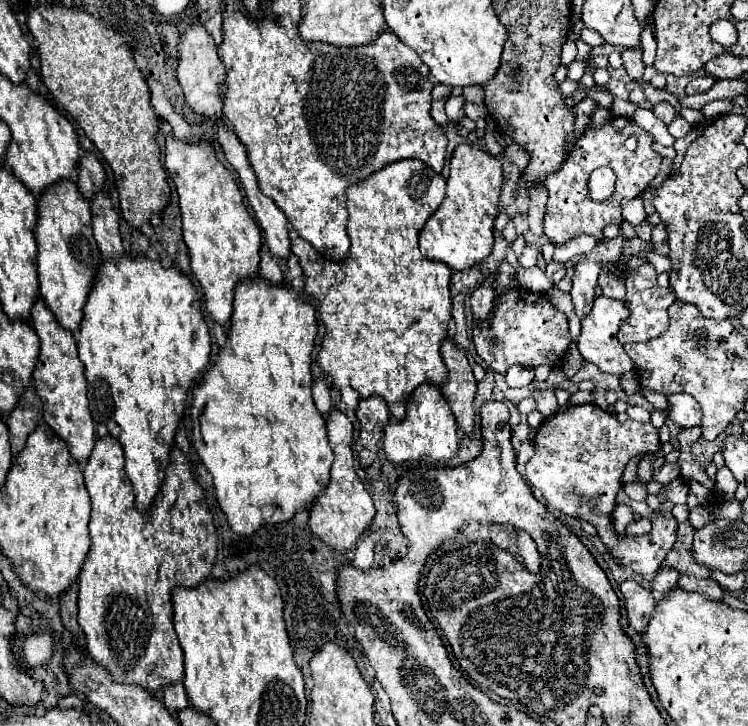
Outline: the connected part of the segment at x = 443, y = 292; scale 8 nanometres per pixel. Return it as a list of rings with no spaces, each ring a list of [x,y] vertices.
[[[399,160],[393,162],[389,166],[385,166],[383,170],[375,172],[371,178],[367,178],[365,182],[351,186],[347,190],[347,210],[349,210],[349,238],[351,238],[351,250],[347,260],[343,262],[329,262],[327,258],[319,258],[317,252],[299,236],[295,236],[291,240],[291,252],[299,258],[299,264],[303,268],[305,274],[305,292],[317,300],[317,306],[321,310],[321,320],[325,322],[325,338],[323,338],[323,346],[321,352],[317,356],[317,364],[321,368],[321,372],[325,374],[325,378],[329,378],[331,386],[341,390],[347,384],[359,392],[361,398],[367,396],[381,396],[387,402],[389,412],[395,416],[395,420],[403,420],[405,414],[405,406],[407,406],[407,398],[409,394],[421,386],[421,384],[433,384],[433,386],[441,386],[447,376],[449,370],[441,358],[441,344],[447,338],[447,330],[449,330],[449,322],[451,322],[451,294],[449,294],[449,286],[451,286],[451,270],[443,264],[443,262],[435,262],[435,260],[427,260],[423,258],[423,254],[419,252],[419,232],[423,228],[423,224],[429,220],[429,216],[439,208],[439,204],[445,198],[445,180],[443,176],[435,174],[431,168],[427,168],[423,162],[419,160]]]

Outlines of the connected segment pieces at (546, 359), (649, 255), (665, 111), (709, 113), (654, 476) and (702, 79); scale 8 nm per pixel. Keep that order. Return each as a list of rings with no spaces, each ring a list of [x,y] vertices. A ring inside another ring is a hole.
[[[495,286],[497,298],[495,298],[495,314],[489,320],[477,322],[473,330],[473,342],[475,352],[487,362],[487,366],[499,374],[505,374],[505,370],[511,364],[521,364],[527,368],[535,366],[559,366],[569,344],[569,324],[567,316],[557,310],[545,296],[523,292],[519,288],[513,290],[501,290]],[[505,296],[517,296],[517,298],[505,298]]]
[[[647,249],[645,252],[638,254],[637,256],[646,258],[648,262],[655,266],[655,270],[657,270],[657,272],[667,272],[667,270],[671,270],[671,262],[669,262],[669,256],[653,254],[650,249]]]
[[[659,102],[659,104],[655,104],[655,106],[653,106],[653,114],[669,126],[669,124],[675,120],[677,110],[675,110],[669,102]]]
[[[716,100],[707,103],[701,112],[705,119],[713,119],[715,116],[728,114],[732,111],[732,101],[731,100]]]
[[[665,462],[661,468],[657,468],[657,470],[651,470],[651,480],[655,480],[655,482],[661,482],[663,486],[671,484],[671,482],[673,482],[677,476],[679,476],[679,464],[677,464],[677,462],[673,462],[673,464]]]
[[[699,76],[699,78],[693,78],[689,84],[687,84],[687,94],[703,94],[707,92],[711,86],[715,84],[715,78],[711,76]]]

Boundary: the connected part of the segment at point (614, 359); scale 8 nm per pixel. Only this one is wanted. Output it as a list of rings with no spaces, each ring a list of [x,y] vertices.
[[[607,296],[595,298],[591,314],[581,320],[581,336],[579,336],[579,344],[577,344],[581,356],[587,362],[595,364],[597,368],[601,368],[603,372],[609,372],[609,374],[619,376],[619,374],[633,370],[631,358],[625,354],[623,346],[617,340],[617,332],[627,318],[629,318],[629,308],[623,300],[615,300],[615,298],[607,298]]]

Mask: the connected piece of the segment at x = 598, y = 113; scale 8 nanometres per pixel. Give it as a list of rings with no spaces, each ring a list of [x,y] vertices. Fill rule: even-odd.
[[[597,106],[595,108],[595,112],[591,114],[591,122],[589,122],[589,128],[591,126],[601,126],[603,122],[607,122],[607,118],[613,118],[613,112],[611,110],[607,110],[607,108],[603,108],[603,106]]]

